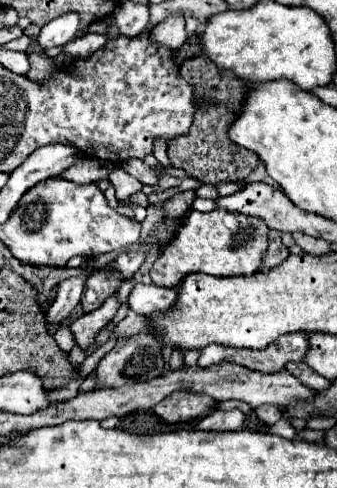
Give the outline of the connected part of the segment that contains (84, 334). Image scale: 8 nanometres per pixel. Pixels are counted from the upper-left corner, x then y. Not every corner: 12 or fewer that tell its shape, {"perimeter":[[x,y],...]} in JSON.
{"perimeter":[[116,295],[104,305],[72,323],[82,351],[118,311]]}

